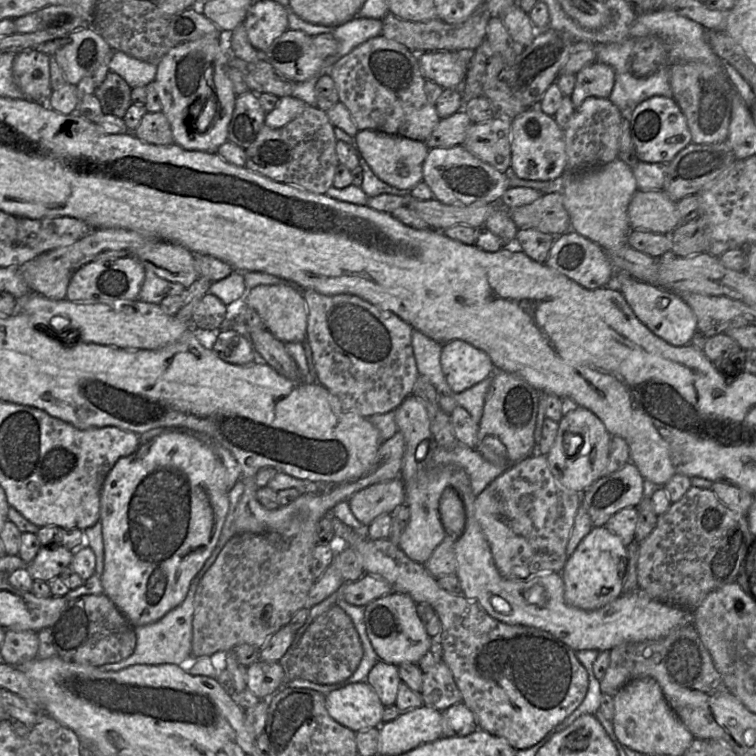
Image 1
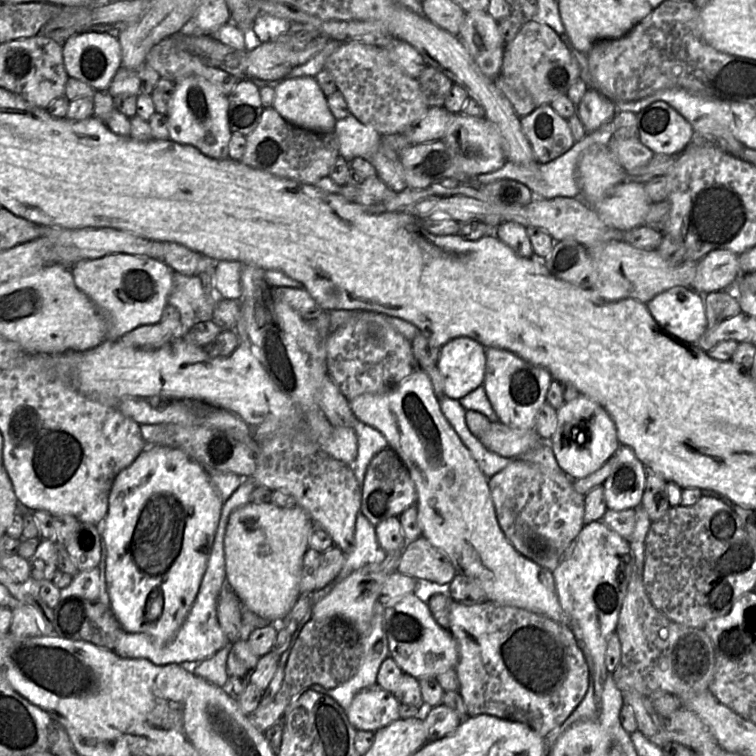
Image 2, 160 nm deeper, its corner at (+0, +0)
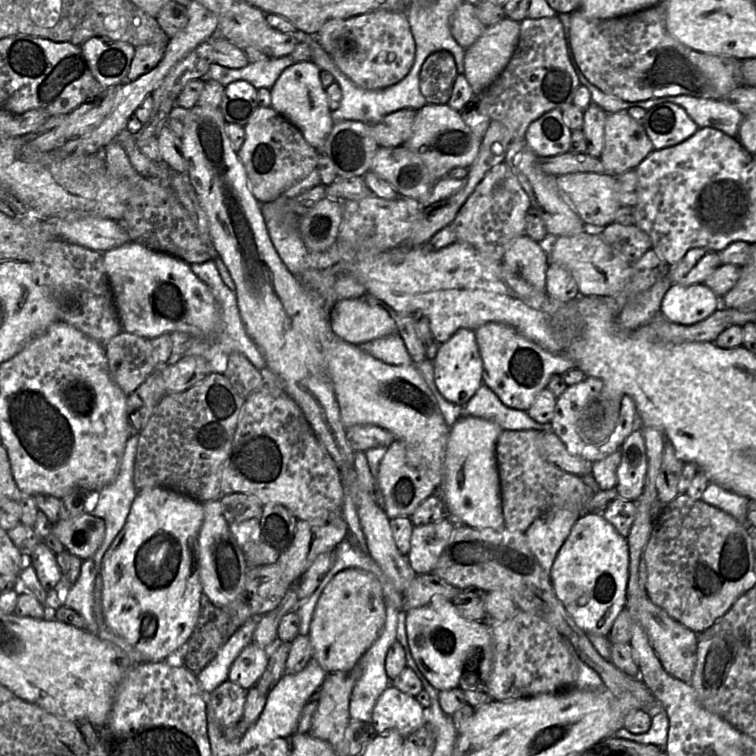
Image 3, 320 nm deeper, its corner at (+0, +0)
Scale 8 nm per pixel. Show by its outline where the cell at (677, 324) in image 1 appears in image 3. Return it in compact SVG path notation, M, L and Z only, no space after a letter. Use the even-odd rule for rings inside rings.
M704 283L689 286L673 284L662 300L660 314L673 323L693 325L708 318L719 307L720 298Z

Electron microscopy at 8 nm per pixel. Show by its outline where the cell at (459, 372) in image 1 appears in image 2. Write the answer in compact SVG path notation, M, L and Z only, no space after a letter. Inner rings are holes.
M458 337L440 347L438 370L443 379L444 395L459 400L483 385L486 369L486 348L468 337Z

